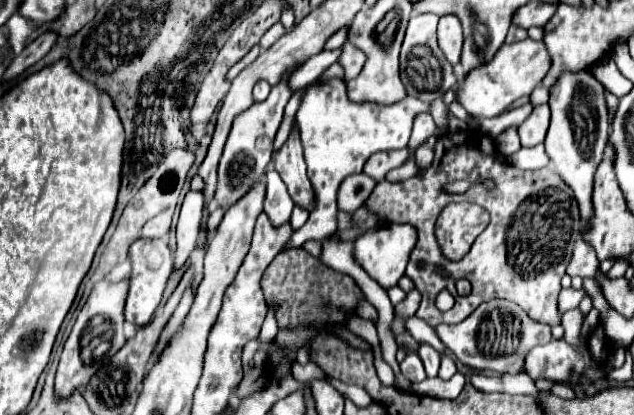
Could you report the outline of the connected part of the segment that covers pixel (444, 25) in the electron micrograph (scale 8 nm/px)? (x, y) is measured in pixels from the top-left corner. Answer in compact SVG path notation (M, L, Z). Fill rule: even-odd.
M444 16L438 24L438 46L444 52L446 60L450 64L456 64L460 60L462 52L462 28L456 16Z

